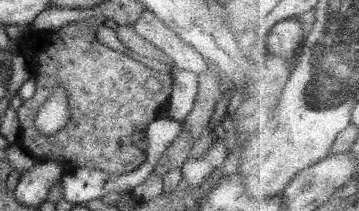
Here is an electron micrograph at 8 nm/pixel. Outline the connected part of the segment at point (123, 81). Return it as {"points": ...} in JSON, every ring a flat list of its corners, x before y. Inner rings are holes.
{"points":[[68,24,55,31,33,30,30,35,20,40,17,53,22,54,26,62,30,64,31,76,34,76,36,81,36,90,32,98,24,100,22,106,16,109,22,130,18,142,38,160,54,161,64,168,66,166,75,169,88,167,106,170,110,174,126,174,138,168,145,161,138,147,132,145,132,132,138,127,148,126,157,118,156,116,169,100,170,90,161,88,159,92,150,92,146,82,152,78,156,79,156,71,150,64,148,67,147,61,136,60,120,50,109,48,98,39,97,31,98,28,94,32,88,32,84,28],[58,85,67,90,70,122,62,126,56,134,46,136,36,130,34,117,40,105,44,104,53,94]]}

